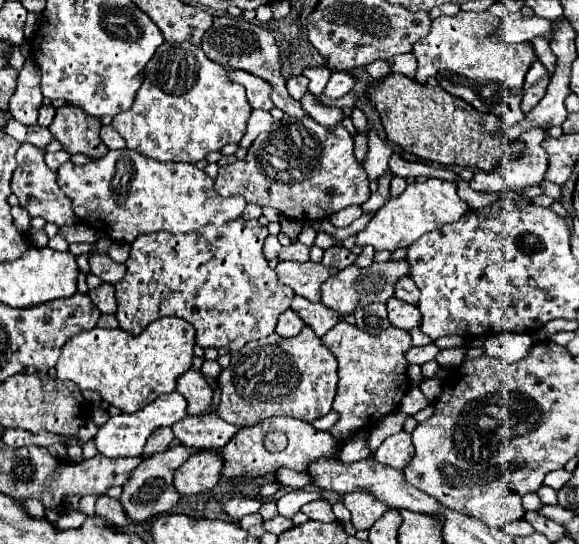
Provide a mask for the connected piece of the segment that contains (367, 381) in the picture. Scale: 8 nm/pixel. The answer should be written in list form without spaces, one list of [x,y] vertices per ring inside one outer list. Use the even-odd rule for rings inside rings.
[[[340,319],[324,337],[322,343],[332,351],[338,359],[338,391],[334,397],[332,409],[340,413],[338,423],[334,425],[332,435],[346,443],[352,439],[352,433],[358,429],[372,429],[384,415],[398,411],[402,395],[410,389],[408,373],[406,373],[406,359],[404,353],[410,349],[410,333],[388,327],[380,335],[370,335],[358,331],[358,327],[348,325]]]

